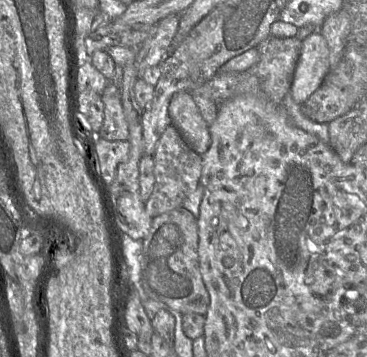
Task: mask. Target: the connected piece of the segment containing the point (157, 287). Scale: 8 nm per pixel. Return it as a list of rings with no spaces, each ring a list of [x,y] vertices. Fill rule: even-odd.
[[[183,206],[152,219],[149,233],[142,240],[140,280],[146,295],[180,314],[205,316],[210,304],[199,267],[197,218]]]

